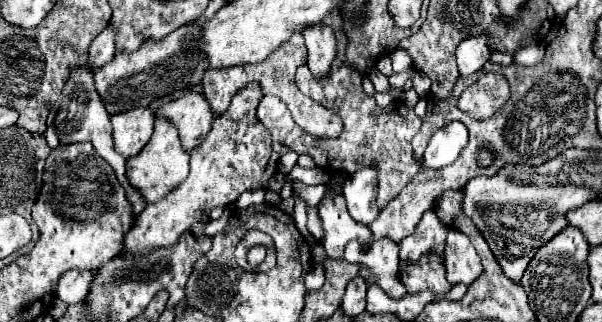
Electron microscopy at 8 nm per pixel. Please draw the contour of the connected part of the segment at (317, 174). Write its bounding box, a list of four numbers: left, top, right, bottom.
[280,164,330,200]

